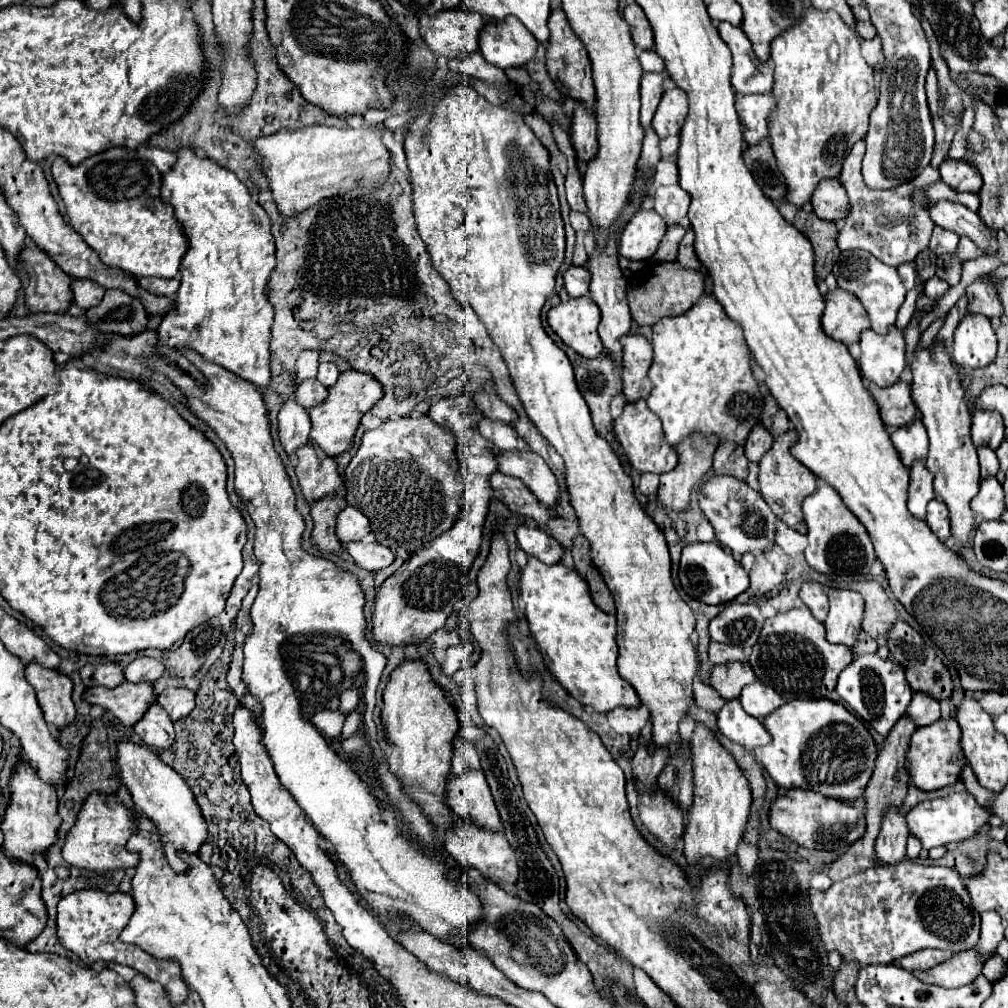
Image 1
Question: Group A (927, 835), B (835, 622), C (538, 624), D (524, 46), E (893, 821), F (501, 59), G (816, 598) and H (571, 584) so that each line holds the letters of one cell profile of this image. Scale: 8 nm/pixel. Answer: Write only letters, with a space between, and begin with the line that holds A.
A
B
C H
D F
E
G

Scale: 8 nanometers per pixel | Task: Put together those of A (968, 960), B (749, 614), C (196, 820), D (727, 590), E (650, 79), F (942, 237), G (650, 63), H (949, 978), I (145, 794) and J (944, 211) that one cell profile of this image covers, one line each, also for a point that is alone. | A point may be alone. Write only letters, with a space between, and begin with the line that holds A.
A H
B
C I
D
E
F
G
J

